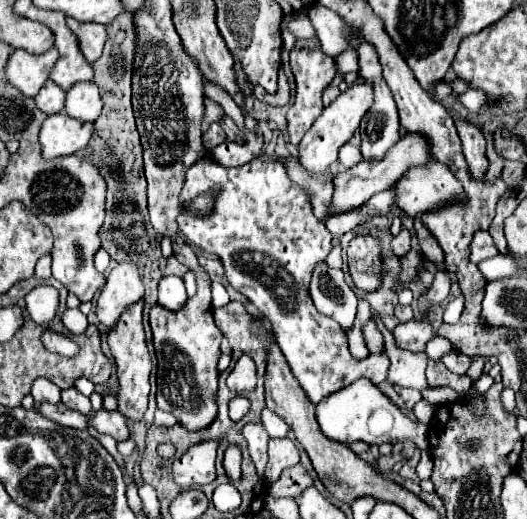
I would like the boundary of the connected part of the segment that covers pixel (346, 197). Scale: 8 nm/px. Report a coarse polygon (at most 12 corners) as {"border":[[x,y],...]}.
{"border":[[407,133],[387,157],[333,177],[329,215],[361,207],[425,165],[429,145]]}

